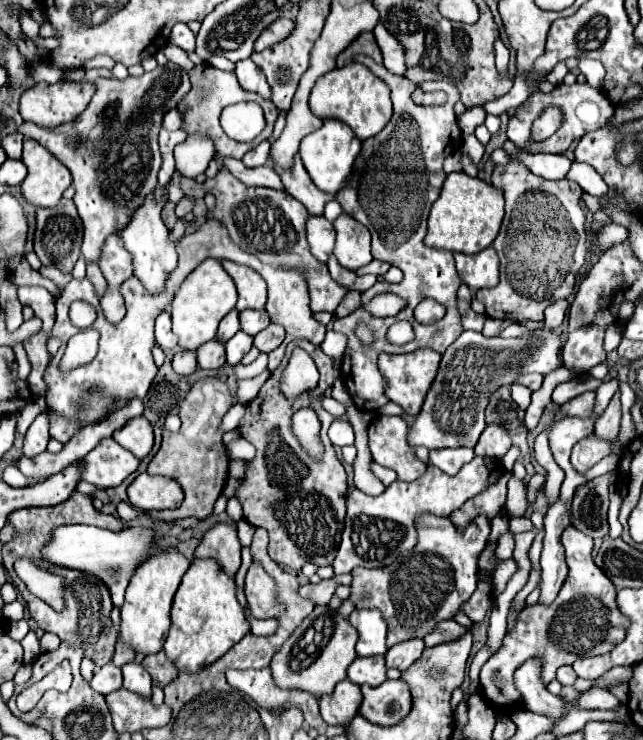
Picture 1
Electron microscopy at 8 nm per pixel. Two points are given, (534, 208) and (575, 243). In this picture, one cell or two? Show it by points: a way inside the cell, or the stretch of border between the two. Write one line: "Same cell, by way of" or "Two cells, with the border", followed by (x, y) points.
Same cell, by way of (572, 239)

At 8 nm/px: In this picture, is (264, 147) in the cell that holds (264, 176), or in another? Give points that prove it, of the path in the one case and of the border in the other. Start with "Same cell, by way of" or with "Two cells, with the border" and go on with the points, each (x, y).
Two cells, with the border (241, 159), (241, 161), (248, 168), (257, 168), (260, 166), (270, 164)

